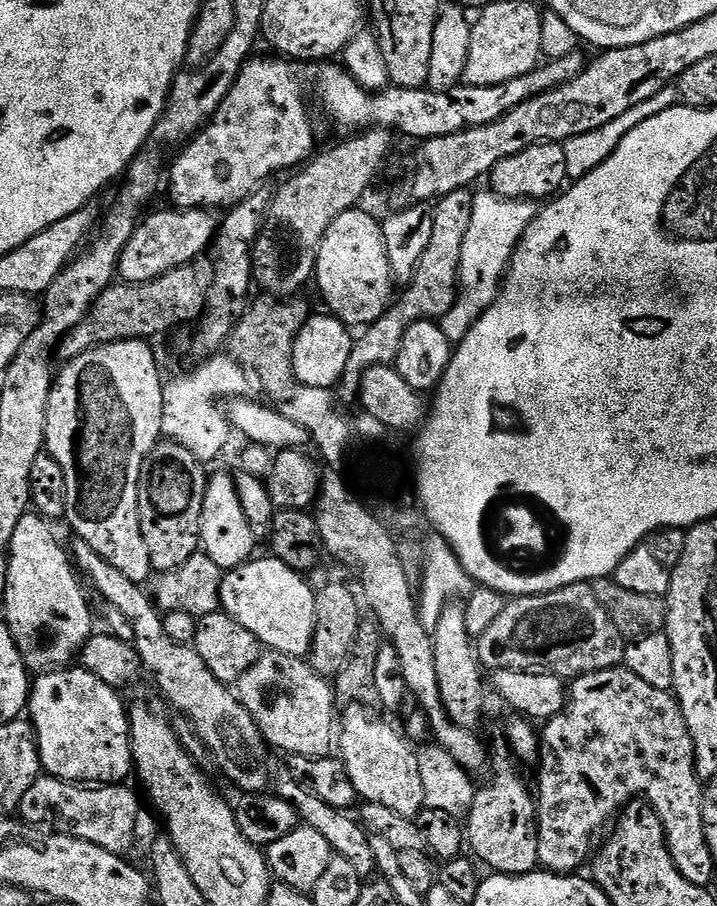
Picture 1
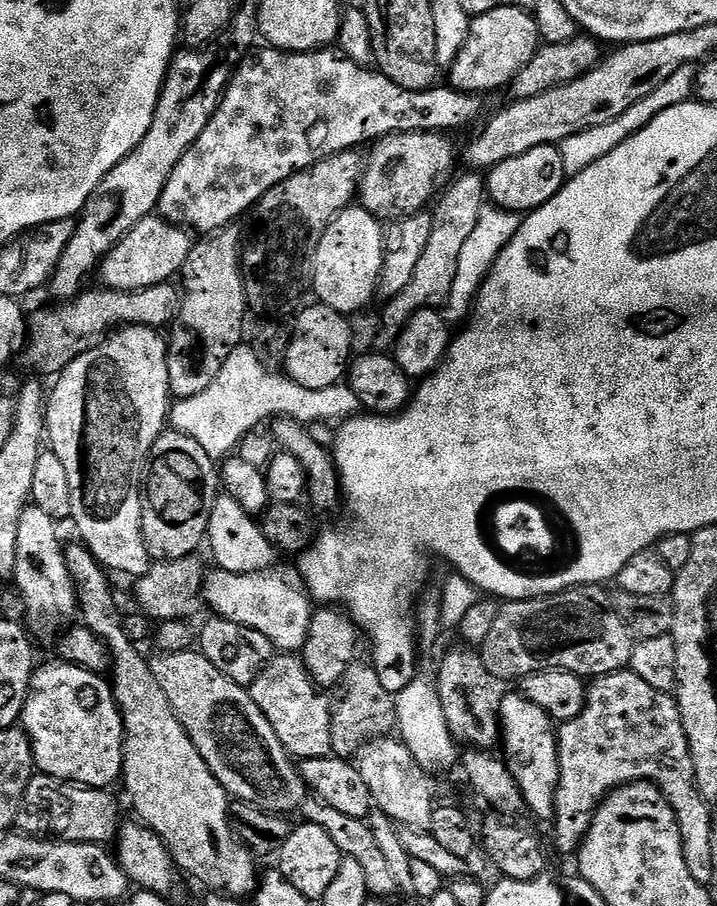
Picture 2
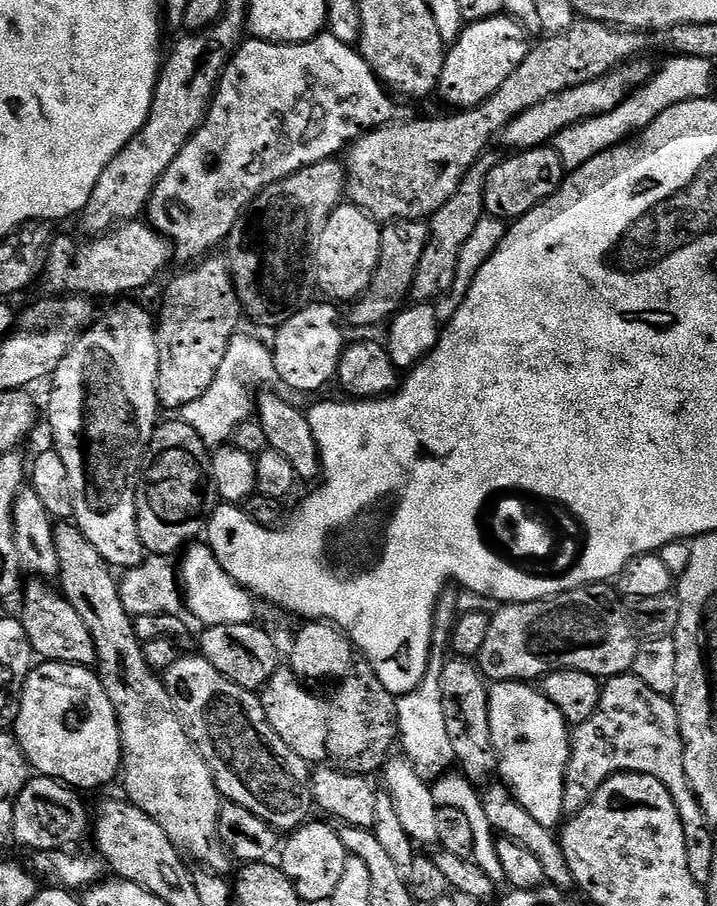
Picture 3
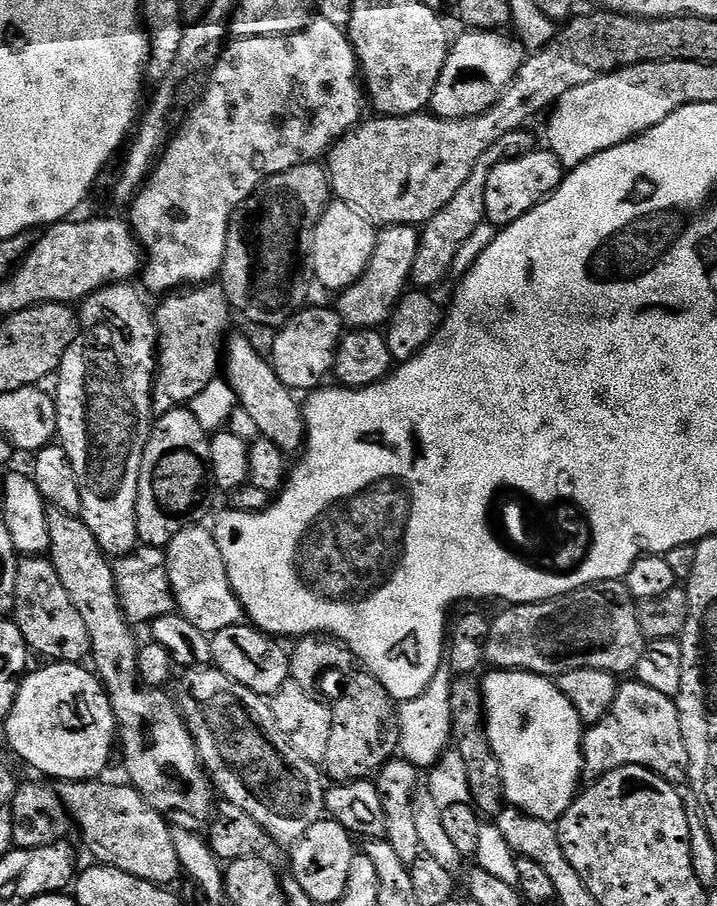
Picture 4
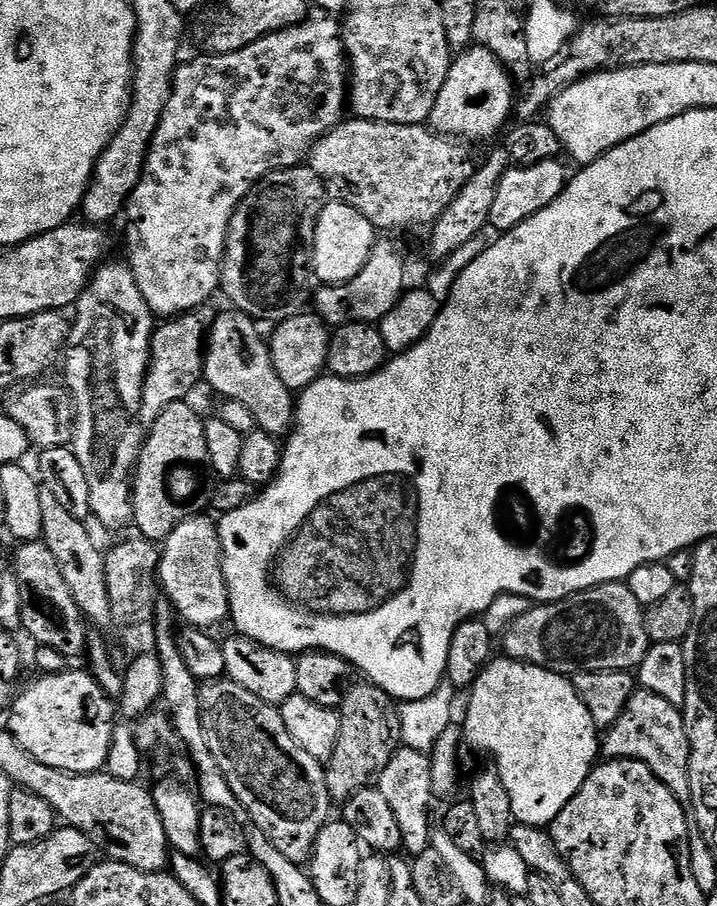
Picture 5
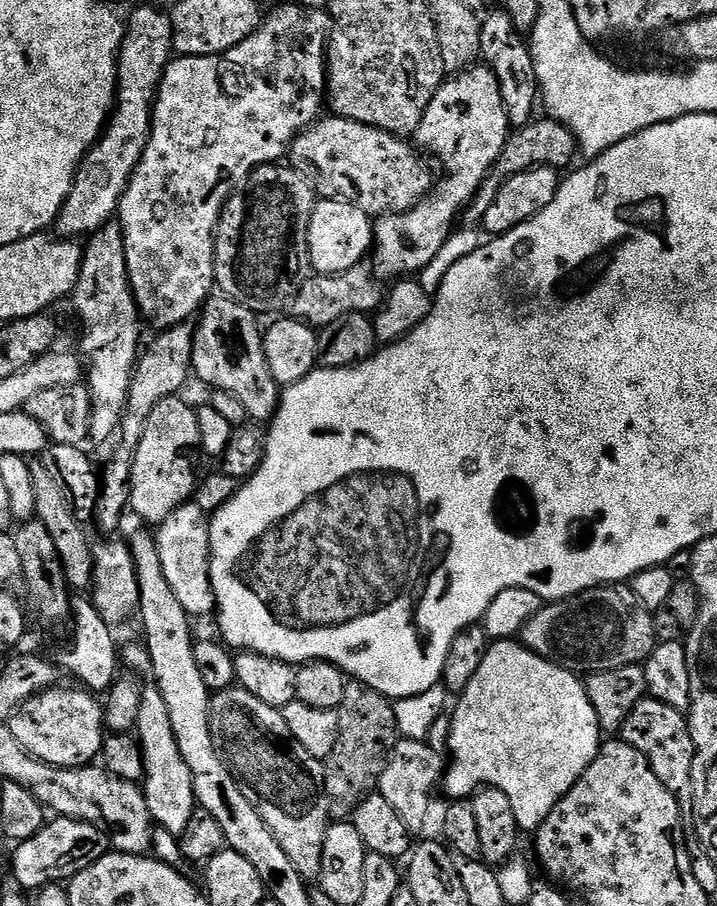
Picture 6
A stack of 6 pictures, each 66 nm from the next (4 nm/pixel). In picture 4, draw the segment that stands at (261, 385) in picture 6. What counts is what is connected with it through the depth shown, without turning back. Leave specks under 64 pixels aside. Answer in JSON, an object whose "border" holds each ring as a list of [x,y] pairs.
{"border":[[[229,335],[226,340],[226,359],[222,364],[228,385],[234,390],[236,403],[251,414],[258,426],[261,437],[274,446],[278,446],[286,454],[299,453],[306,443],[306,429],[302,404],[287,388],[272,369],[271,363],[252,345],[248,336]]]}

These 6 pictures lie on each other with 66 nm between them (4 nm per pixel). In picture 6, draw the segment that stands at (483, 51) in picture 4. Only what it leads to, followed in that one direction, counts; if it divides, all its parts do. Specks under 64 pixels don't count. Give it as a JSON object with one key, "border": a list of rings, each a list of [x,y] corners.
{"border":[[[473,66],[445,79],[434,98],[430,98],[426,114],[422,114],[422,122],[414,133],[414,144],[425,153],[440,156],[441,162],[448,164],[448,180],[441,184],[439,181],[434,191],[408,212],[389,212],[375,221],[374,271],[377,277],[388,282],[412,278],[434,262],[438,250],[442,250],[454,231],[452,223],[459,216],[461,219],[462,213],[475,200],[494,162],[498,162],[509,135],[508,111],[502,102],[499,79],[490,67]]]}

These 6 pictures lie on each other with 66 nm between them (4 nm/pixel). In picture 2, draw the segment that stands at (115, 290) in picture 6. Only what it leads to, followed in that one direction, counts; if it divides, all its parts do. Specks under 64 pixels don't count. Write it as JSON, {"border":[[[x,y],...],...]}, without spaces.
{"border":[[[129,324],[128,327],[111,333],[88,352],[83,352],[81,356],[74,358],[74,362],[70,362],[70,366],[66,366],[66,370],[55,377],[53,384],[56,385],[53,386],[52,392],[50,388],[50,395],[46,400],[46,440],[50,445],[50,451],[58,454],[62,466],[66,466],[66,475],[70,481],[71,523],[76,523],[76,528],[80,531],[81,536],[79,539],[84,547],[94,554],[94,558],[103,564],[109,573],[121,572],[124,576],[139,578],[142,574],[146,574],[150,567],[150,557],[142,538],[142,506],[140,505],[142,473],[145,471],[146,461],[154,442],[160,437],[161,432],[165,431],[166,425],[169,423],[170,382],[168,378],[168,345],[165,337],[157,329]]]}

